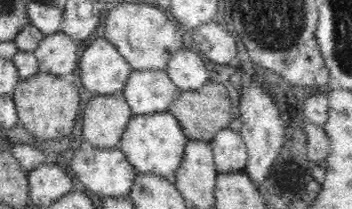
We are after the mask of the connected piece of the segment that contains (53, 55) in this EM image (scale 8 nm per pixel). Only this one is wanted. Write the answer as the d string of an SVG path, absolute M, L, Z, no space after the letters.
M61 30L44 35L35 50L39 72L56 76L70 74L79 63L76 52L78 52L78 42Z

